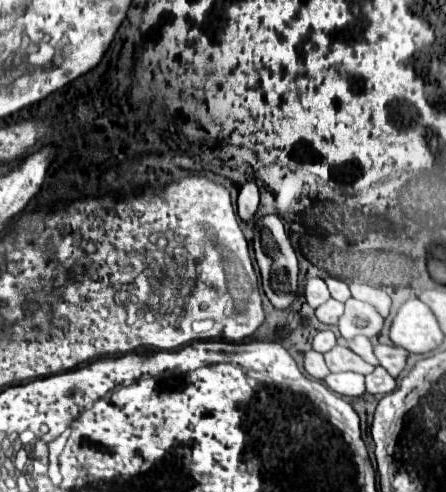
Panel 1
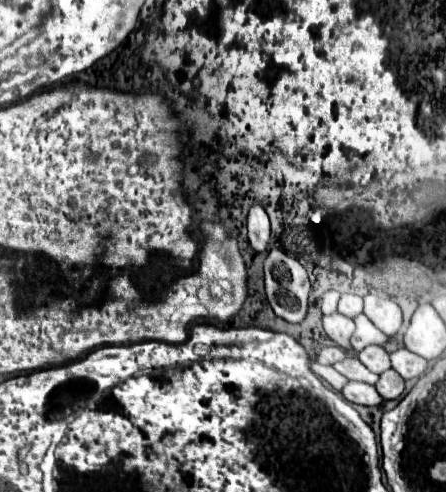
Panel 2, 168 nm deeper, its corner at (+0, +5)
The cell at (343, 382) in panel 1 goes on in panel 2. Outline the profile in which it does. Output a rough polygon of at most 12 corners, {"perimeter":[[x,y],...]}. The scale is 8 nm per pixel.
{"perimeter":[[347,381],[341,395],[357,405],[381,405],[373,385]]}

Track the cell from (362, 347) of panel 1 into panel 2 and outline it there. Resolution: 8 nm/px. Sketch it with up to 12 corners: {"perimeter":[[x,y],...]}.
{"perimeter":[[369,345],[357,355],[369,371],[383,373],[391,367],[389,353]]}

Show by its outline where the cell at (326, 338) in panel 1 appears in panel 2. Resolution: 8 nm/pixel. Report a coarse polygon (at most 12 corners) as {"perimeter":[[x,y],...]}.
{"perimeter":[[323,345],[317,361],[331,365],[343,359],[345,351],[337,345]]}

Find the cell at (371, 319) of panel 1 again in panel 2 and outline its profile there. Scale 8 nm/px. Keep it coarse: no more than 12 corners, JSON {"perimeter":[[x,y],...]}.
{"perimeter":[[365,313],[355,321],[351,345],[361,351],[371,343],[383,345],[387,335]]}

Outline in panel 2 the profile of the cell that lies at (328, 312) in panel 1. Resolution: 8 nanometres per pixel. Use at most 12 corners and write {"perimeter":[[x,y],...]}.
{"perimeter":[[335,311],[323,315],[325,333],[343,349],[351,349],[353,321]]}

